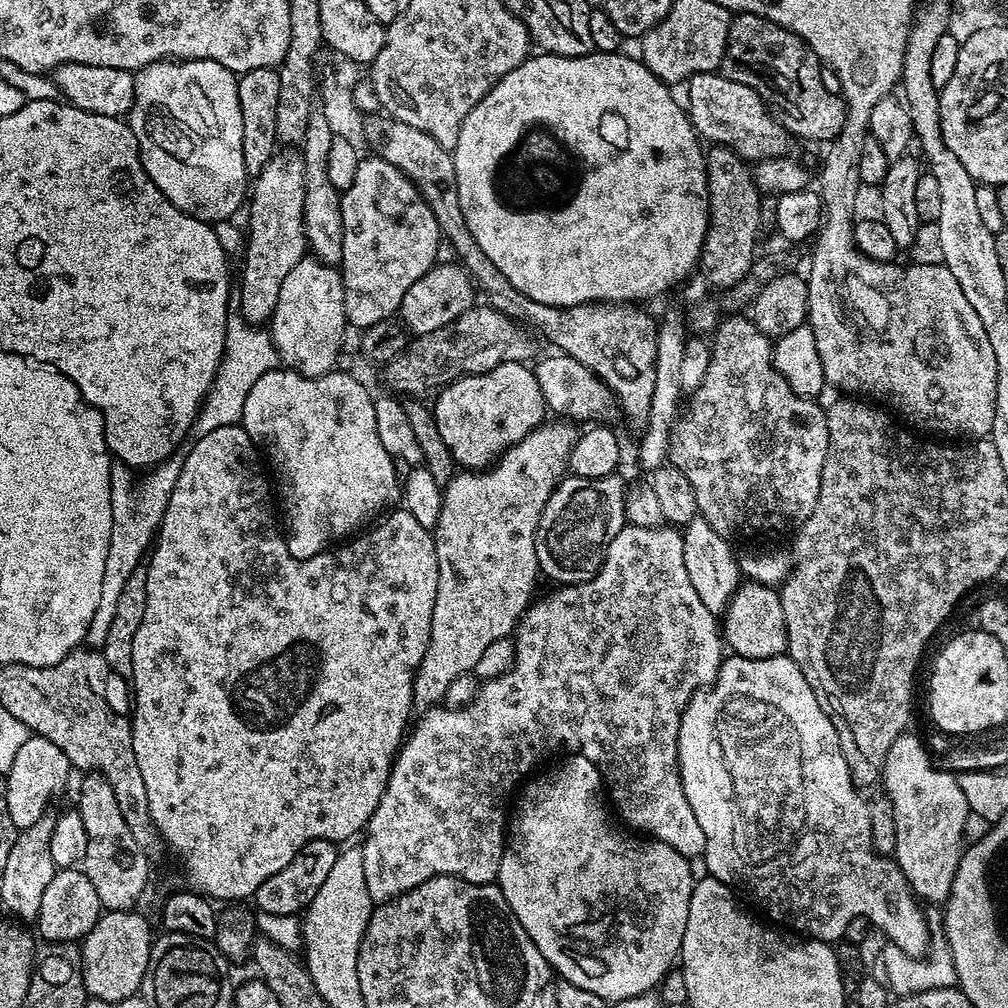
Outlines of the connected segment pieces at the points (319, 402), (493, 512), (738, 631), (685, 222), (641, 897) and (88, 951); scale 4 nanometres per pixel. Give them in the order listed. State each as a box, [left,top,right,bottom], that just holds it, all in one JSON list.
[[242,367,398,560],[412,422,578,710],[722,583,788,660],[451,50,708,308],[496,754,694,1002],[79,910,154,1002]]

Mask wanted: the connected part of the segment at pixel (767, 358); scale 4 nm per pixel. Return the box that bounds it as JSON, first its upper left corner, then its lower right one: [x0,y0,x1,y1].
[668,314,828,538]

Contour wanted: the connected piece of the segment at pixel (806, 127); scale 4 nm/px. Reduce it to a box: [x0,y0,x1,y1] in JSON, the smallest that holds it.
[718,12,848,142]

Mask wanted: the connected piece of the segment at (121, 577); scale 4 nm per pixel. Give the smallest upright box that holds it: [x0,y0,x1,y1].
[87,450,185,646]

